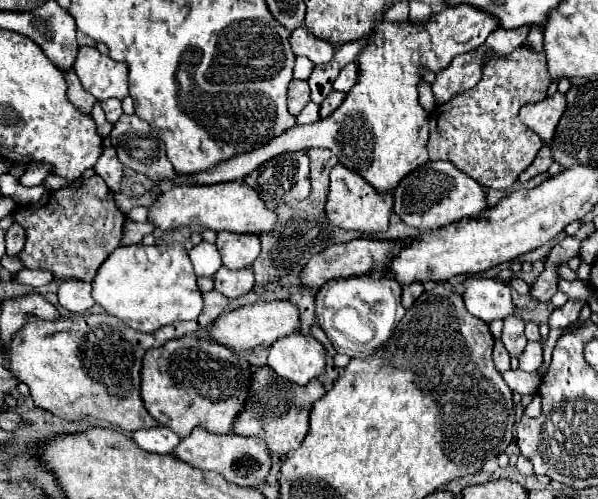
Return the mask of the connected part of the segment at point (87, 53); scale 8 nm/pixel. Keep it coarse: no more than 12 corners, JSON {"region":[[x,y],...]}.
{"region":[[79,46],[73,70],[97,100],[129,94],[127,66]]}

